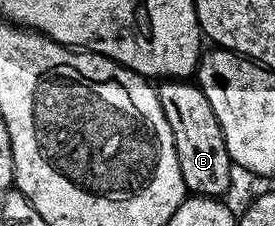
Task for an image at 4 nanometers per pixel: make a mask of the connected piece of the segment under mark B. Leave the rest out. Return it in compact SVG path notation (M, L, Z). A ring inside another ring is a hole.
M182 79L160 82L157 90L161 113L165 113L165 121L169 121L173 145L177 149L177 165L181 165L181 177L188 192L195 197L223 197L231 187L233 164L209 97L205 97L198 82Z

